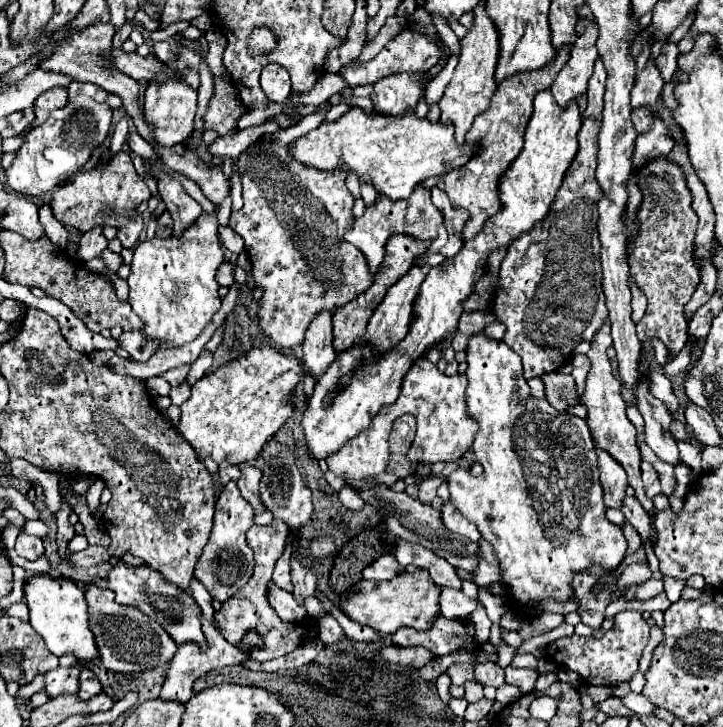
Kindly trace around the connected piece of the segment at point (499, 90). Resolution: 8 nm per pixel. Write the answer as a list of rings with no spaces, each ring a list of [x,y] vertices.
[[[566,44],[564,48],[556,50],[554,60],[548,62],[546,66],[542,66],[538,70],[530,70],[530,72],[518,72],[514,76],[504,78],[496,86],[488,110],[484,114],[476,116],[470,132],[466,134],[466,140],[470,144],[478,146],[478,154],[468,164],[446,174],[446,192],[452,200],[452,204],[470,212],[470,220],[466,222],[464,232],[462,232],[464,240],[476,236],[482,230],[484,222],[500,210],[496,182],[498,182],[500,174],[504,174],[504,170],[512,164],[512,160],[522,150],[524,132],[526,132],[526,124],[534,110],[532,100],[534,100],[536,92],[548,90],[552,86],[552,82],[556,80],[556,74],[562,70],[564,62],[568,60],[568,54],[570,54],[570,46]]]

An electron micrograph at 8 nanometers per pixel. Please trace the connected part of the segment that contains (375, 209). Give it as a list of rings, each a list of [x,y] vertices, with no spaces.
[[[416,186],[412,192],[412,198],[392,202],[390,198],[384,198],[382,194],[376,196],[376,202],[372,206],[366,206],[364,214],[360,218],[354,218],[352,230],[344,234],[344,240],[354,244],[368,260],[372,272],[378,270],[378,264],[384,258],[384,244],[392,234],[408,234],[420,240],[432,240],[432,254],[438,252],[446,244],[446,226],[442,212],[432,204],[430,190],[426,186]]]

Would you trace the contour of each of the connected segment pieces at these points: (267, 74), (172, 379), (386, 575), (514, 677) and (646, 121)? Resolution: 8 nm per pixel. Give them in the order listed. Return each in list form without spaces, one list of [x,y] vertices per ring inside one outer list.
[[[268,64],[264,70],[262,70],[262,76],[260,76],[260,84],[262,84],[262,90],[264,94],[268,96],[270,102],[286,102],[288,96],[290,96],[290,76],[288,76],[288,70],[284,70],[282,66],[278,64]]]
[[[186,364],[186,366],[178,366],[178,368],[172,368],[172,370],[164,372],[164,374],[162,374],[162,378],[164,378],[168,384],[182,384],[182,382],[186,380],[188,370],[190,370],[190,366],[188,366],[188,364]]]
[[[384,554],[376,562],[372,562],[372,566],[368,566],[368,570],[362,572],[362,576],[366,580],[392,580],[398,574],[400,574],[400,564],[396,562],[396,558],[392,554]]]
[[[506,666],[506,682],[518,686],[522,692],[532,692],[536,684],[538,672],[532,668],[516,668],[516,666]]]
[[[638,106],[632,110],[632,124],[636,128],[636,132],[644,132],[648,130],[648,126],[652,124],[652,116],[650,116],[650,106]]]

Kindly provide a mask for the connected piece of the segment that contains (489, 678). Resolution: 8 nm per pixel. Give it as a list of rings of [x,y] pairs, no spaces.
[[[486,662],[475,666],[475,677],[484,686],[498,688],[505,682],[505,673],[496,663]]]

